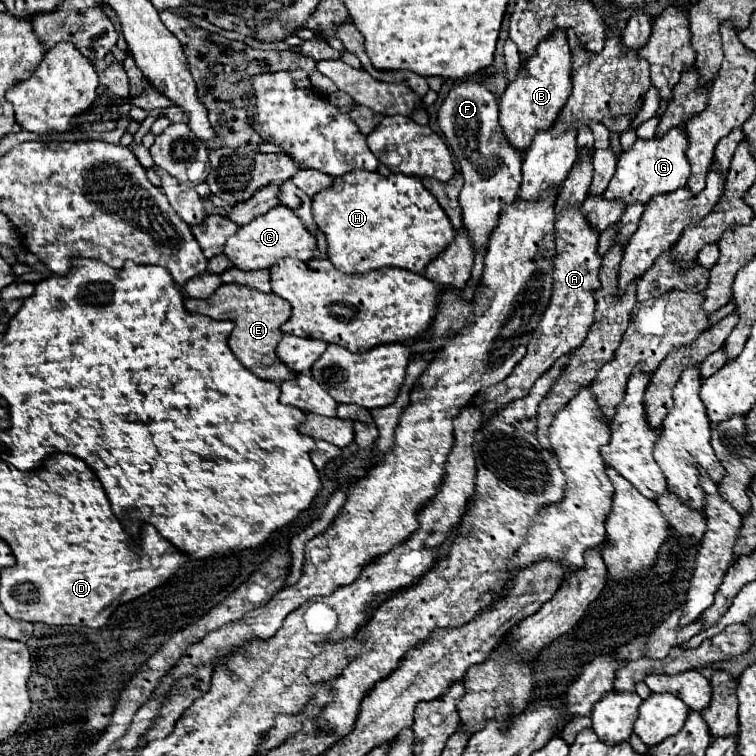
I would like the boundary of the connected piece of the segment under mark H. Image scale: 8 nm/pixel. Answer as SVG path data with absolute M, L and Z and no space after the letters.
M368 171L344 173L334 179L332 187L322 189L314 195L312 209L314 221L326 233L328 259L336 269L344 273L368 273L382 267L400 267L412 273L424 273L432 257L436 257L436 253L440 253L440 249L444 249L456 235L448 215L438 205L436 197L428 189L424 189L418 177L404 173L392 173L388 177Z

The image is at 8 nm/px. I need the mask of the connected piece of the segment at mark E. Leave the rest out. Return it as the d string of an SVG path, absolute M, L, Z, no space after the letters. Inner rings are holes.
M220 285L208 299L186 299L186 309L190 313L202 313L212 319L226 319L232 317L236 327L230 335L230 349L236 355L236 359L254 375L262 379L272 379L276 383L282 383L286 379L296 377L296 373L276 357L276 345L282 339L282 323L290 317L290 303L276 293L260 293L256 289L244 287L244 285Z

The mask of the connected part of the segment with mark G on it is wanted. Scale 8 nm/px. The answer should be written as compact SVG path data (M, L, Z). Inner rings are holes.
M686 123L672 127L662 137L652 139L636 139L634 145L620 153L616 163L616 173L604 191L606 199L622 199L626 205L632 201L646 203L650 197L658 193L668 193L684 187L690 177L690 163L686 157L688 151L688 135L686 135Z

